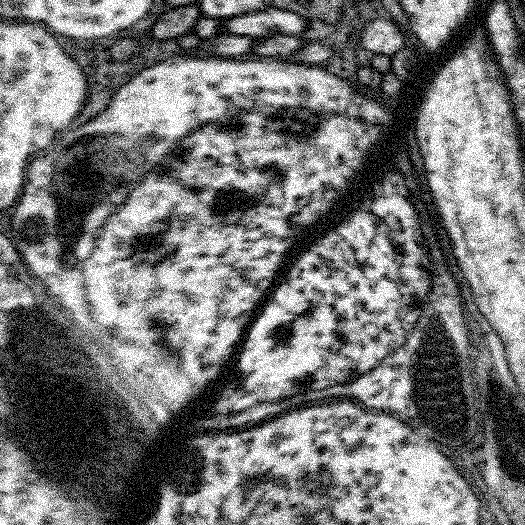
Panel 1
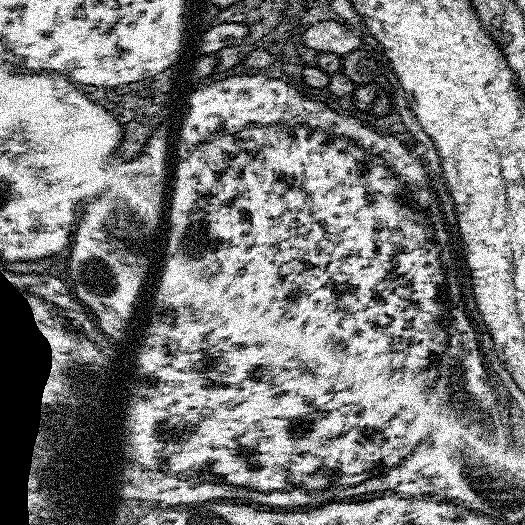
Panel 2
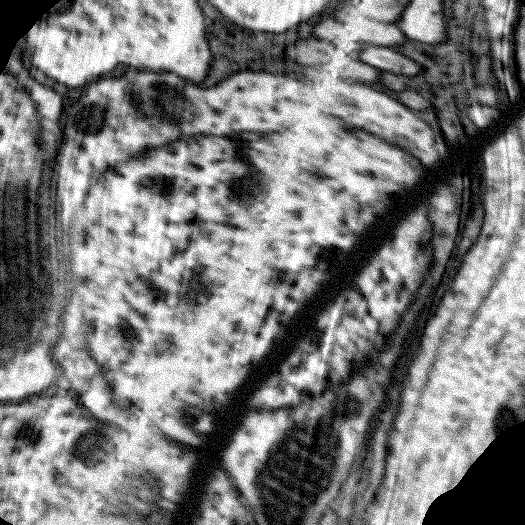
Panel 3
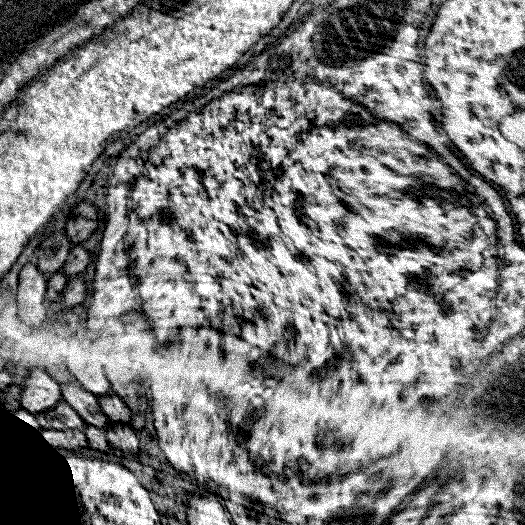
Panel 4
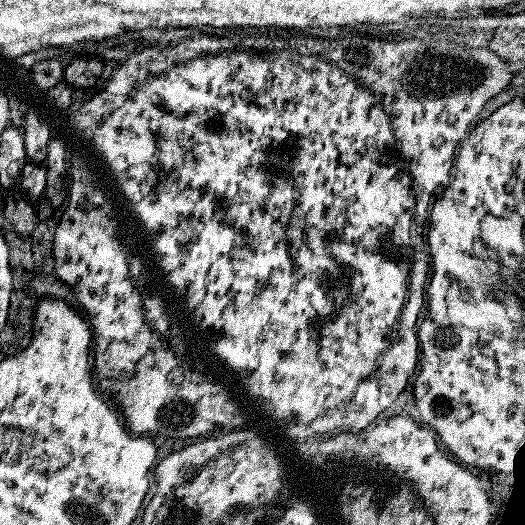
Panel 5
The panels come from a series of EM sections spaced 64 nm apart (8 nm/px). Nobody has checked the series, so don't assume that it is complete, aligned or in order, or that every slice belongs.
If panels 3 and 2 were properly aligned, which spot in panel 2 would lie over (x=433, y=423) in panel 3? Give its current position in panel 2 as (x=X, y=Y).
(x=516, y=323)

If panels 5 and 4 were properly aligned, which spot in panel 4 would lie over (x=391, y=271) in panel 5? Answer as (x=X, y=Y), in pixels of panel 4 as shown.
(x=465, y=212)

